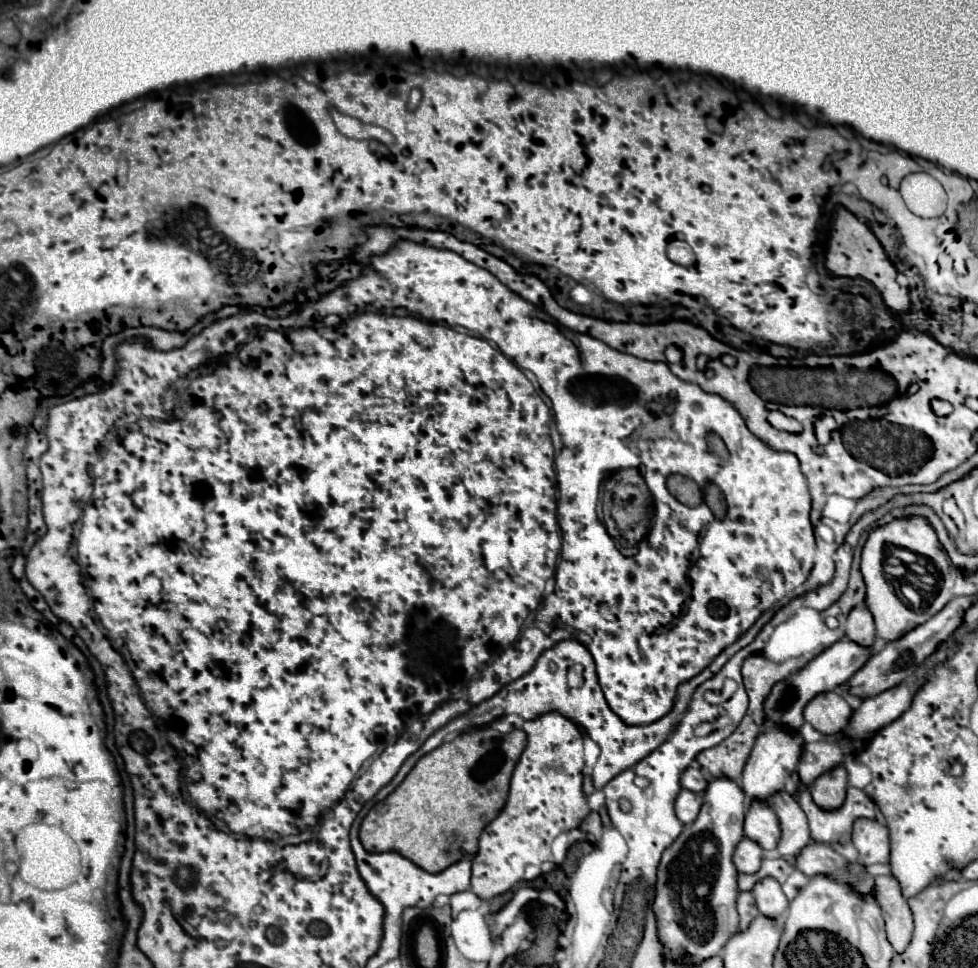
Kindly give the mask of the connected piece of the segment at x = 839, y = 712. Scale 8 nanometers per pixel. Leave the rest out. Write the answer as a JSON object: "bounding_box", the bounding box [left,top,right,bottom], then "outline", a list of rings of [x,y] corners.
{"bounding_box":[804,692,852,736],"outline":[[[836,692],[818,694],[818,698],[810,700],[804,710],[804,720],[824,736],[836,736],[844,732],[850,722],[850,716],[852,708]]]}

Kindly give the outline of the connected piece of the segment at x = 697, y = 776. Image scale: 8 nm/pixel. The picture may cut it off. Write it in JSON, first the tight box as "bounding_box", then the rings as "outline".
{"bounding_box":[682,768,708,792],"outline":[[[688,768],[684,774],[682,774],[682,786],[690,792],[704,792],[706,786],[708,786],[708,780],[704,778],[704,774],[700,770],[694,770],[694,768]]]}

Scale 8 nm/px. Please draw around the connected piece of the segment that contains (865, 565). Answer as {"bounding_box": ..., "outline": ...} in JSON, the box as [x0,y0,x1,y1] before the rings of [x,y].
{"bounding_box":[862,516,958,642],"outline":[[[920,516],[894,520],[870,532],[862,550],[862,574],[866,582],[866,606],[874,616],[876,636],[888,642],[898,640],[950,602],[950,588],[958,574],[954,574],[948,560],[948,554],[938,546],[934,530]]]}

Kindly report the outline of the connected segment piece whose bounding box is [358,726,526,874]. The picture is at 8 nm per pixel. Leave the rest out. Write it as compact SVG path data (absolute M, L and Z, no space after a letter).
M486 726L422 756L404 782L366 814L358 834L364 850L398 852L430 874L446 870L464 856L476 856L484 826L504 808L510 776L524 746L524 730L502 734Z

